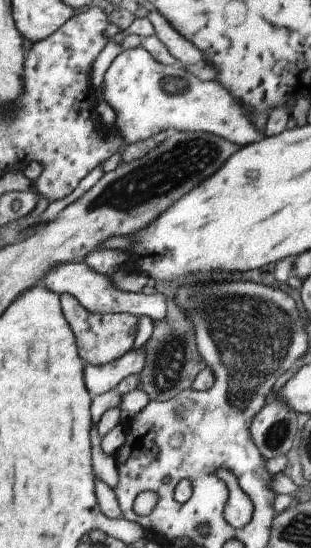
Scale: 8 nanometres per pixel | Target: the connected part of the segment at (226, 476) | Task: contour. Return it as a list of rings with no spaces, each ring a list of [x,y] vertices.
[[[225,468],[216,469],[214,475],[223,480],[228,492],[227,502],[223,509],[224,521],[231,528],[243,528],[250,522],[253,512],[248,496],[236,484],[234,475]]]

